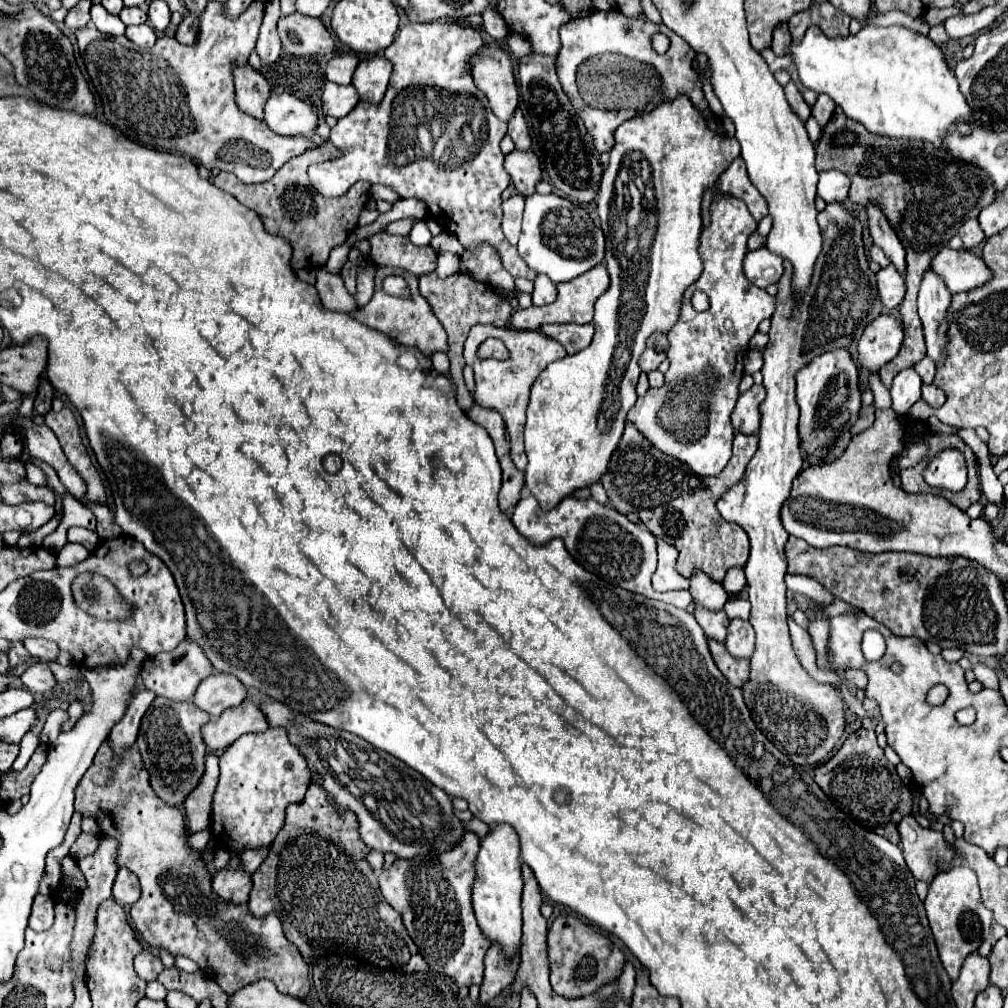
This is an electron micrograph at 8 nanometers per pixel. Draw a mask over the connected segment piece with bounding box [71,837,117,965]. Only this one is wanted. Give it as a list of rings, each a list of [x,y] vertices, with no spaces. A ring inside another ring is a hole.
[[[101,837],[99,849],[97,849],[93,855],[89,855],[89,857],[85,857],[85,859],[79,861],[79,867],[81,867],[83,875],[85,875],[85,879],[87,879],[87,891],[83,893],[83,897],[81,897],[79,905],[77,905],[75,941],[73,941],[73,945],[71,945],[71,949],[73,949],[73,959],[75,959],[79,965],[81,965],[83,959],[85,959],[85,949],[89,947],[89,939],[95,935],[95,911],[97,911],[97,907],[99,907],[99,903],[101,903],[103,899],[109,899],[109,897],[111,897],[111,885],[113,885],[113,879],[115,879],[115,875],[117,875],[115,853],[117,853],[117,843],[111,841],[109,837]]]

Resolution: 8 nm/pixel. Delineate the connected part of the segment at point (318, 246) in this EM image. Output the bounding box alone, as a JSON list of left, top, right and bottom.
[215,141,369,271]

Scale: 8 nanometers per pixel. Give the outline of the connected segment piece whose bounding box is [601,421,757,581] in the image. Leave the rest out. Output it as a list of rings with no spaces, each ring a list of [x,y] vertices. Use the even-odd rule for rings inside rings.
[[[629,421],[615,453],[611,455],[609,469],[601,477],[601,485],[609,495],[611,507],[625,515],[631,511],[637,513],[641,523],[657,539],[667,541],[679,551],[677,571],[685,579],[691,579],[691,573],[699,569],[713,581],[723,581],[729,567],[745,565],[749,557],[749,537],[739,525],[723,521],[717,511],[717,501],[727,489],[731,489],[731,485],[741,481],[755,447],[755,435],[737,433],[733,439],[733,457],[727,467],[715,477],[701,477],[679,459],[659,453],[659,449],[655,449]]]

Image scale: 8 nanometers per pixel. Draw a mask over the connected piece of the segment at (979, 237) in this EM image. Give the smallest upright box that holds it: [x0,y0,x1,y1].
[959,219,985,249]

